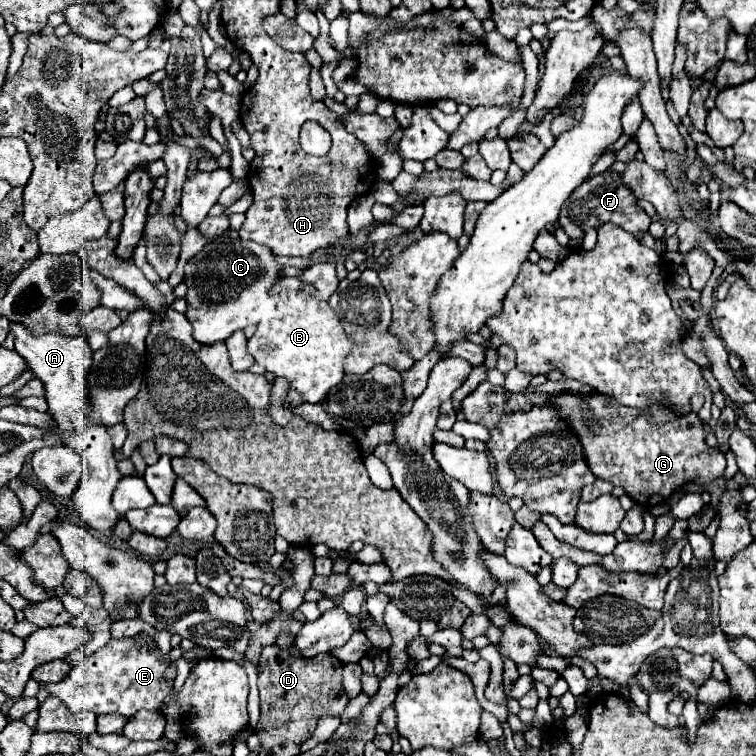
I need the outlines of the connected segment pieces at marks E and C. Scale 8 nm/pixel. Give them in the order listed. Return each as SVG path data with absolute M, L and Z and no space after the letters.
M133 638L125 640L109 640L107 646L81 660L73 670L65 676L65 680L57 684L43 684L43 688L63 700L73 712L91 710L95 714L111 714L117 712L121 716L133 716L137 710L157 710L169 690L173 688L177 668L167 656L159 650L151 652L145 648L137 648Z
M241 238L207 244L187 262L183 278L187 284L185 298L189 302L185 316L193 326L193 338L201 344L213 344L229 338L235 330L259 324L263 308L257 304L271 298L269 290L279 278L281 274L275 274L275 254L269 246Z

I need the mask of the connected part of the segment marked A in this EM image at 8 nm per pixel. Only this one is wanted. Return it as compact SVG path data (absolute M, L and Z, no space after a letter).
M9 322L9 330L15 336L15 350L29 362L33 374L45 384L45 400L49 404L49 412L53 414L59 428L65 432L65 444L83 456L87 466L87 474L81 478L79 488L73 496L77 512L89 528L105 532L115 526L119 514L111 506L111 494L117 482L123 478L117 470L117 462L113 458L113 444L105 430L105 426L89 422L89 398L87 398L87 382L85 374L91 368L91 348L87 336L67 336L61 332L33 334L27 326L19 322Z

